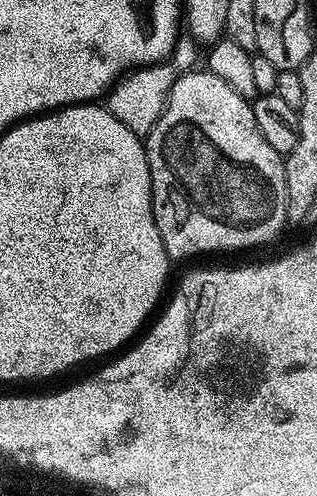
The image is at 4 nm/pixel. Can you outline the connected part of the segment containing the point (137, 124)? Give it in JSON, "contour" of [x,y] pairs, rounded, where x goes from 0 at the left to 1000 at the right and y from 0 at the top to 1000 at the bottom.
{"contour":[[[599,77],[555,81],[552,97],[514,127],[438,133],[379,151],[334,188],[334,218],[372,242],[394,246],[394,254],[407,254],[407,262],[420,262],[420,270],[432,270],[442,278],[464,276],[483,262],[483,254],[495,254],[495,246],[521,222],[527,200],[546,181],[546,165],[558,165],[565,153],[577,153],[618,135],[615,119],[625,113],[631,119],[634,105],[612,81]]]}

